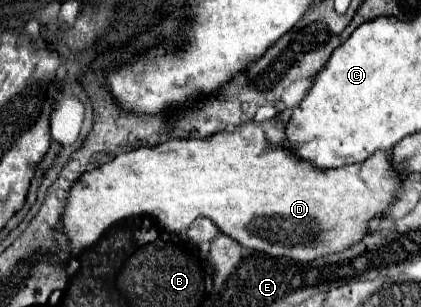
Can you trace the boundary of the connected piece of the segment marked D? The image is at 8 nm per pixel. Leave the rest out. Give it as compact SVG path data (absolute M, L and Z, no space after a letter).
M272 117L272 119L260 121L260 123L258 121L248 121L248 123L242 123L240 127L236 127L232 133L222 131L222 133L210 135L208 139L172 139L172 141L166 141L166 143L162 143L158 147L140 147L140 149L134 149L130 153L118 155L116 159L112 159L110 163L106 163L106 165L102 165L102 167L98 167L94 171L84 173L70 189L70 197L68 197L64 215L62 215L62 233L66 235L68 241L66 241L66 245L60 247L60 251L64 251L64 255L76 255L84 247L88 247L94 241L98 241L98 237L110 225L114 225L116 221L128 219L128 217L136 217L136 215L152 215L152 217L158 219L158 223L166 231L178 233L178 235L184 233L192 225L192 221L196 217L204 215L204 217L212 219L222 233L226 233L232 239L236 239L240 245L250 247L250 249L260 249L260 251L264 251L268 255L274 255L274 257L290 257L290 259L296 259L296 261L314 261L318 255L324 257L324 255L330 255L330 253L338 253L338 251L350 249L352 245L360 243L360 239L364 239L364 235L368 233L368 223L376 215L386 211L386 207L396 199L398 187L404 181L404 177L392 169L390 151L378 151L376 155L372 155L372 159L366 159L364 163L354 163L354 165L348 165L348 167L332 169L332 171L316 171L316 167L308 167L308 163L300 163L300 159L296 159L296 155L292 155L292 151L284 149L284 145L286 145L284 127L286 127L286 121L280 119L280 117Z

